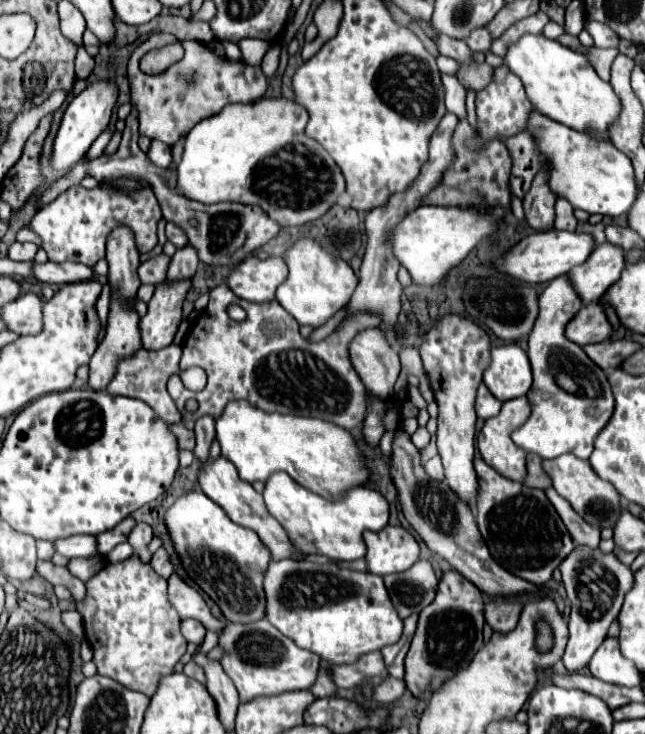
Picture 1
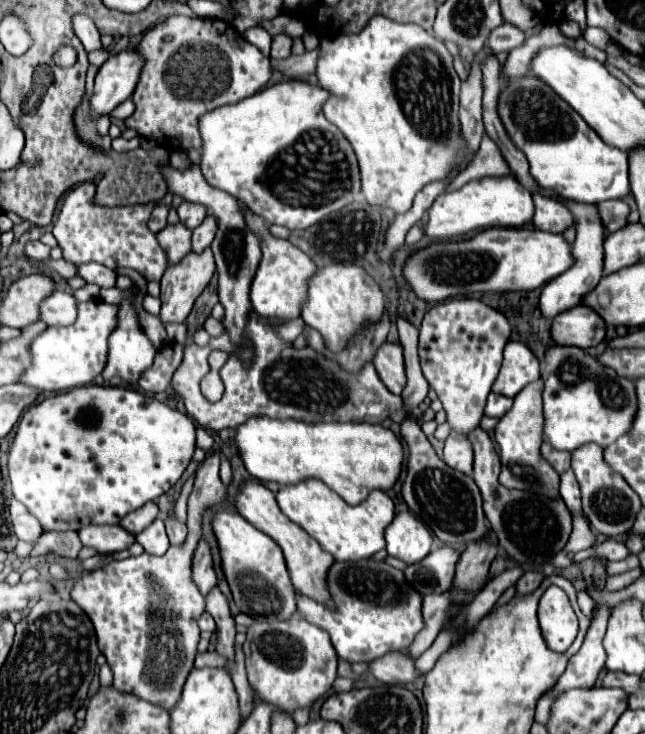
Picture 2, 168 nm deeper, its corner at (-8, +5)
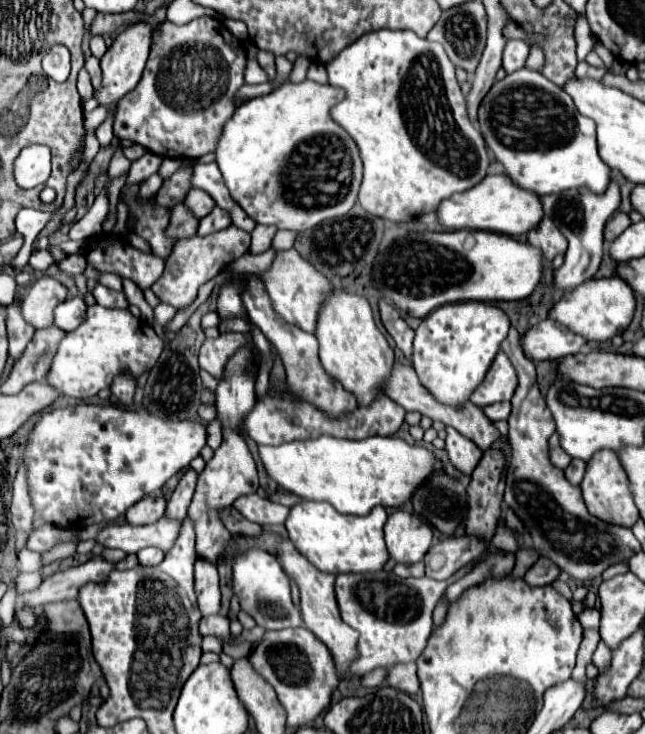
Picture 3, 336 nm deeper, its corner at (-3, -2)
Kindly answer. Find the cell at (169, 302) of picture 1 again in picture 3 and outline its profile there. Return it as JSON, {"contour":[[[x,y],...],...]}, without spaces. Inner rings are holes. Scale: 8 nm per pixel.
{"contour":[[[235,224],[227,226],[227,230],[219,230],[203,238],[193,236],[193,238],[179,240],[165,262],[163,276],[151,286],[151,290],[161,298],[161,302],[167,302],[179,310],[191,304],[193,298],[197,296],[199,286],[215,278],[223,270],[223,266],[227,266],[227,262],[233,262],[239,256],[243,256],[249,250],[249,242],[251,242],[251,234],[247,234],[245,230],[239,230]]]}

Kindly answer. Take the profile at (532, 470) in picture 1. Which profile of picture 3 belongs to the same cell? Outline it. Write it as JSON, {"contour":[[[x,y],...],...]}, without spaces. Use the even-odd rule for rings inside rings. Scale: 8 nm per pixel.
{"contour":[[[555,432],[549,440],[549,448],[551,448],[551,462],[557,466],[557,468],[567,468],[567,464],[571,462],[571,456],[559,446],[559,434]]]}

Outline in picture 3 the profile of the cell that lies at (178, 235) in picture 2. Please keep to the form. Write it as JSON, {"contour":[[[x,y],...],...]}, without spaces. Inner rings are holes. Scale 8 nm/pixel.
{"contour":[[[175,204],[171,208],[171,224],[167,228],[167,236],[171,238],[189,238],[193,234],[197,234],[197,226],[199,226],[199,218],[195,218],[195,214],[191,214],[191,210],[187,210],[187,206],[183,204]]]}

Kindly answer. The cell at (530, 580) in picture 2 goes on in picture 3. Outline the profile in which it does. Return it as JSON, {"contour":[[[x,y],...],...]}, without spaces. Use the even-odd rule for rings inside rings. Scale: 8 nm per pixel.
{"contour":[[[539,558],[527,572],[525,572],[525,582],[529,582],[529,586],[543,586],[543,584],[551,584],[557,576],[561,574],[559,566],[555,562],[551,562],[549,558]]]}

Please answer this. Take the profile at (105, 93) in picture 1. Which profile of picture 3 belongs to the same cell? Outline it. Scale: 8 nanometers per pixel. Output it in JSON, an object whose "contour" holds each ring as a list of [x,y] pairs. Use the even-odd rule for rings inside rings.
{"contour":[[[135,22],[135,26],[127,26],[123,32],[117,34],[113,44],[107,48],[107,52],[101,58],[103,90],[97,90],[97,94],[95,94],[95,98],[101,106],[121,100],[127,92],[131,92],[137,86],[137,82],[141,80],[145,62],[149,58],[151,38],[153,38],[153,26],[149,22]]]}

